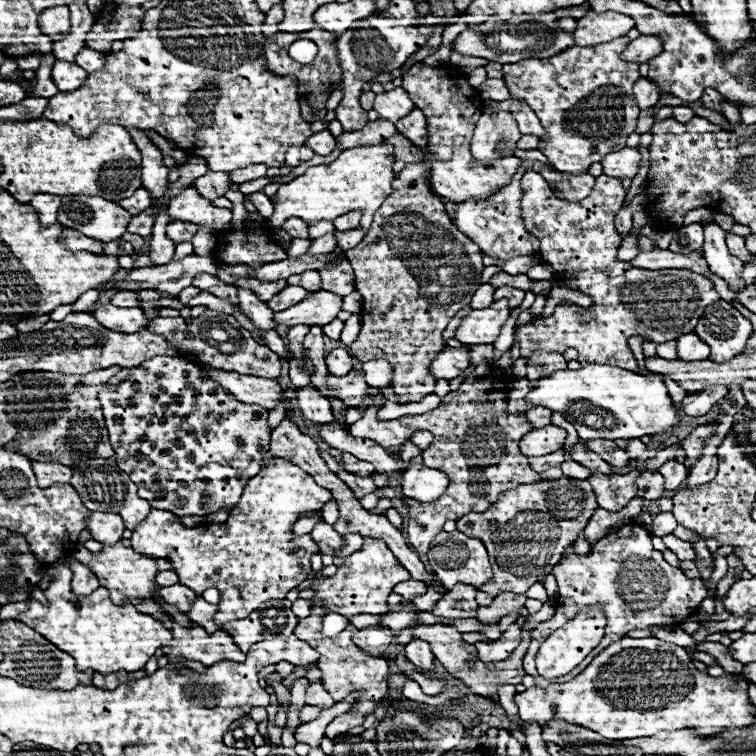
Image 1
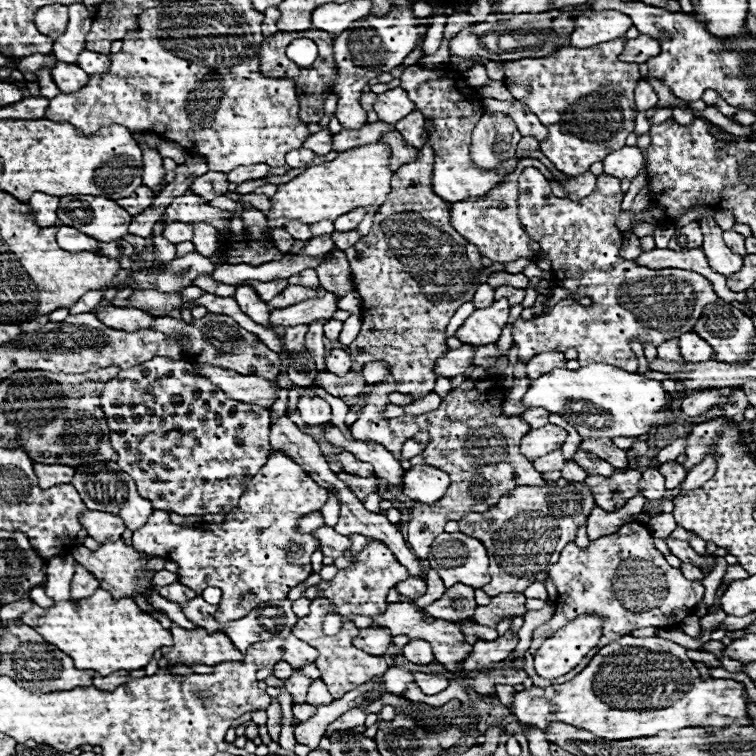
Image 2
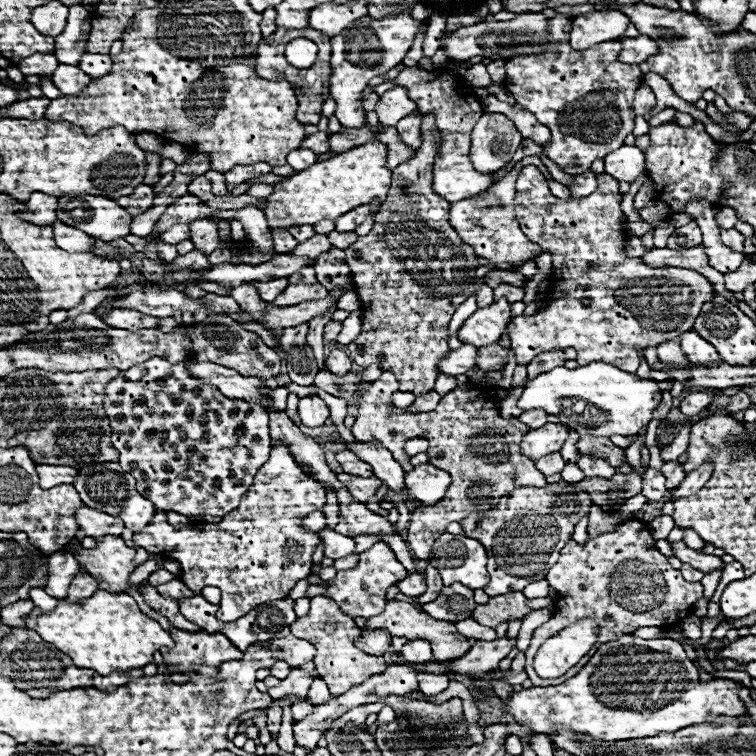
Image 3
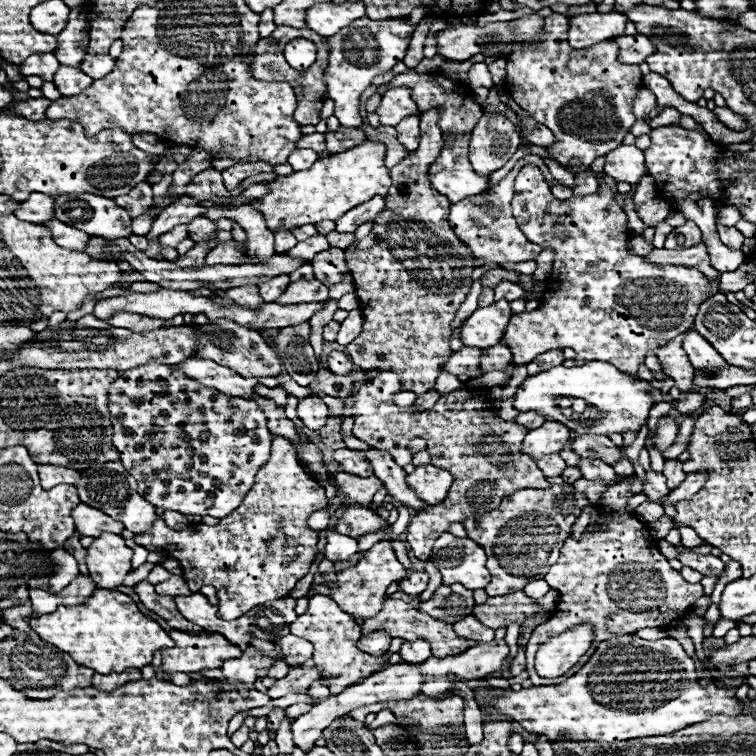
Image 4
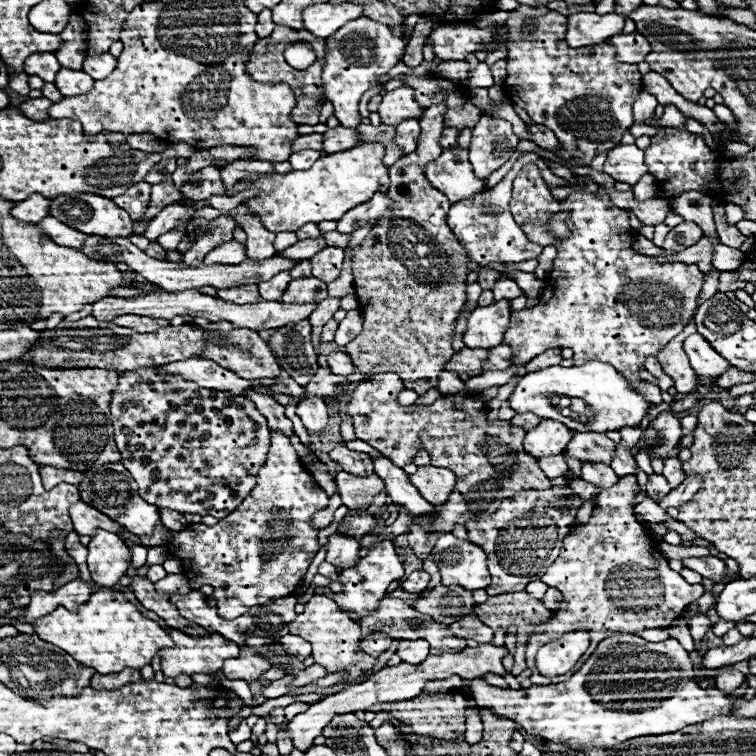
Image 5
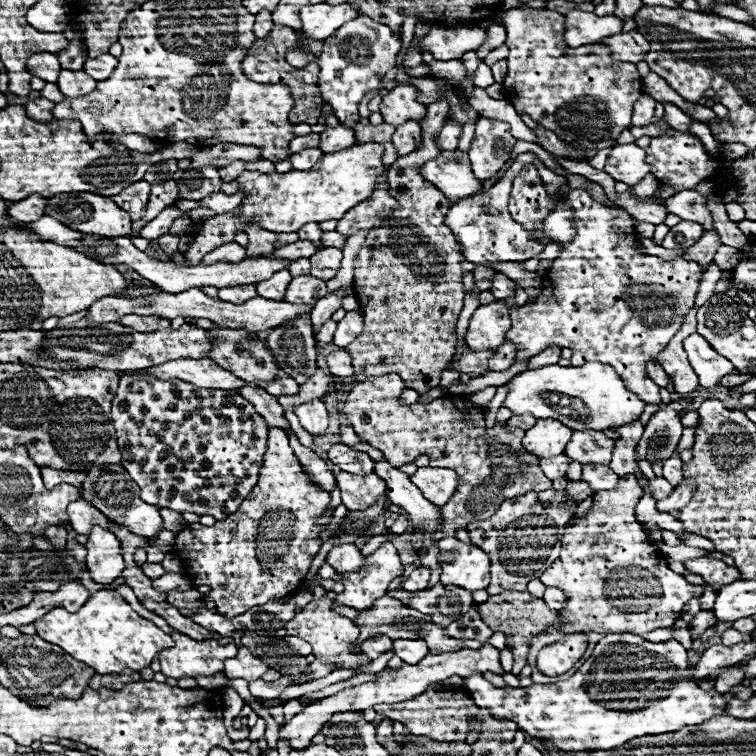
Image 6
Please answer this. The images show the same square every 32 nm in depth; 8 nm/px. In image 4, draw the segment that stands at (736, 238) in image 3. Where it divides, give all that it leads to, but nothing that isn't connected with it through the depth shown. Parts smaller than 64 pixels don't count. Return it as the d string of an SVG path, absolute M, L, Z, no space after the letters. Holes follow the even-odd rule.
M718 222L718 234L720 234L720 240L726 244L726 246L730 246L732 250L740 250L742 248L742 242L744 242L744 236L734 228L734 226L722 226L720 222Z

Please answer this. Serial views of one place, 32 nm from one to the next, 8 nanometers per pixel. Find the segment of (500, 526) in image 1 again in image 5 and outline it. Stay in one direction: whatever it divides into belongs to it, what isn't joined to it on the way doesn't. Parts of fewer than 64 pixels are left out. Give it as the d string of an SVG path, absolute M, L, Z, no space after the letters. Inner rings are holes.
M568 486L564 488L548 488L548 490L526 490L514 498L508 498L500 504L500 508L484 518L470 520L466 524L468 538L478 544L488 554L488 568L492 574L492 582L486 588L490 596L524 590L528 582L540 580L540 574L556 560L560 552L560 542L568 528L574 524L576 510L582 500L572 496Z

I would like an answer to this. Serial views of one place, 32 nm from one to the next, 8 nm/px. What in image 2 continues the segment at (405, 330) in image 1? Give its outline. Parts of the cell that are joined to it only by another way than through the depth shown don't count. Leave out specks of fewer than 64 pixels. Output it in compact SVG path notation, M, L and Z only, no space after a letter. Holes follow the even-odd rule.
M428 134L428 136L426 136L426 144L420 148L418 158L412 160L412 162L406 162L404 166L400 166L400 168L394 172L394 176L392 176L392 190L390 190L390 194L388 194L388 200L378 208L378 214L384 214L384 216L394 216L394 214L402 214L402 212L416 214L416 216L420 216L428 226L394 226L394 220L392 220L392 226L372 228L368 236L362 236L360 242L356 242L356 246L344 250L348 262L350 262L350 268L352 268L354 288L358 290L358 294L360 294L360 298L362 298L362 304L364 304L364 306L362 306L362 330L360 330L358 338L348 346L348 348L350 348L350 356L352 356L352 360L358 362L360 366L364 366L364 364L368 364L368 362L378 362L378 360L380 360L380 362L386 362L386 366L390 368L392 376L396 378L398 390L400 390L402 394L410 394L414 400L418 400L418 398L422 398L422 396L426 396L428 392L434 390L434 382L436 382L436 378L438 378L438 376L434 374L434 364L436 364L436 360L438 360L444 352L448 352L448 346L446 346L446 326L448 326L452 314L454 314L464 302L472 300L472 296L474 296L474 292L476 292L476 288L478 288L478 282L476 282L478 276L476 276L476 274L478 274L478 270L482 268L482 264L480 264L480 254L476 254L476 246L472 246L470 242L466 242L466 240L450 226L448 202L442 200L440 196L436 196L436 194L432 192L432 182L430 182L430 180L432 180L432 162L434 162L434 150L432 150L432 146L430 146L430 134Z

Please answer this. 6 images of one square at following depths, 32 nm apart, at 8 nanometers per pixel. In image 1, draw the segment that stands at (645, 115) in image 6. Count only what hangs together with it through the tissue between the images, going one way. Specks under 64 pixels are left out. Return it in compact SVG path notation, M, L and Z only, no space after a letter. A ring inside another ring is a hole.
M640 78L634 86L634 96L636 96L636 102L638 102L638 108L640 110L646 110L646 108L652 108L658 104L660 96L658 96L658 88L648 80L648 78Z

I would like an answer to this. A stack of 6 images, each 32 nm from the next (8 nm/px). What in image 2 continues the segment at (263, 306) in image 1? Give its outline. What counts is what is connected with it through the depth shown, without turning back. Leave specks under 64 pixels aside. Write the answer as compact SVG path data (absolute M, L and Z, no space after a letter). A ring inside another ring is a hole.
M236 286L234 300L240 304L242 312L248 314L256 324L270 328L268 326L268 304L258 298L258 294L252 286Z

